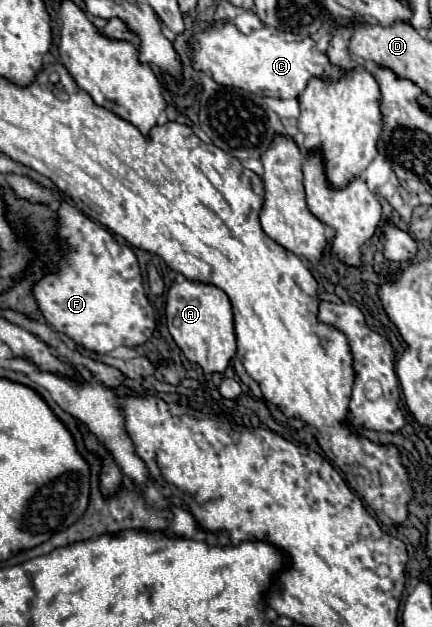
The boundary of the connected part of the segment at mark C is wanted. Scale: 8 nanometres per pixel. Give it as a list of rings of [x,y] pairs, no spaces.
[[[224,24],[222,28],[198,34],[194,42],[200,44],[200,52],[192,54],[196,70],[212,74],[212,78],[222,86],[236,86],[260,96],[282,100],[298,98],[304,92],[308,80],[340,80],[346,74],[344,70],[340,70],[340,66],[332,66],[328,62],[326,52],[320,52],[310,36],[272,30],[270,26],[264,26],[250,34],[242,34],[236,26]]]

